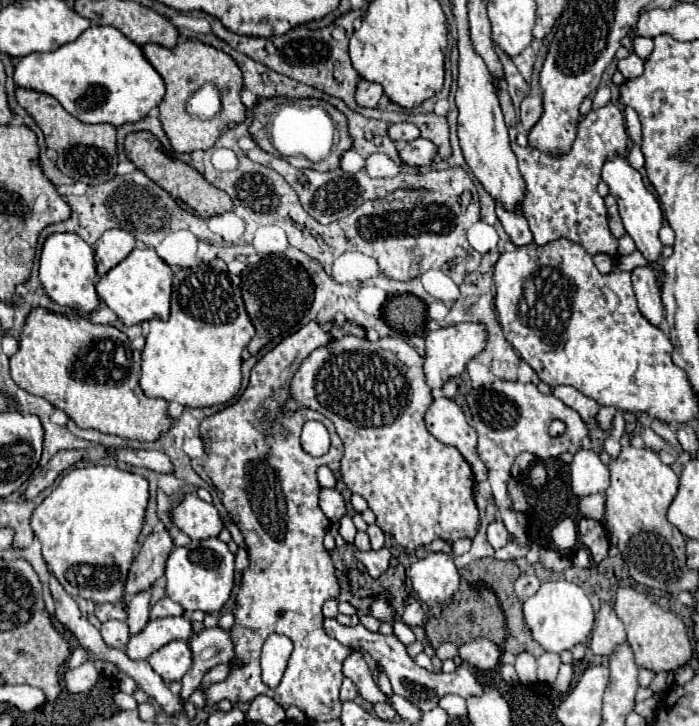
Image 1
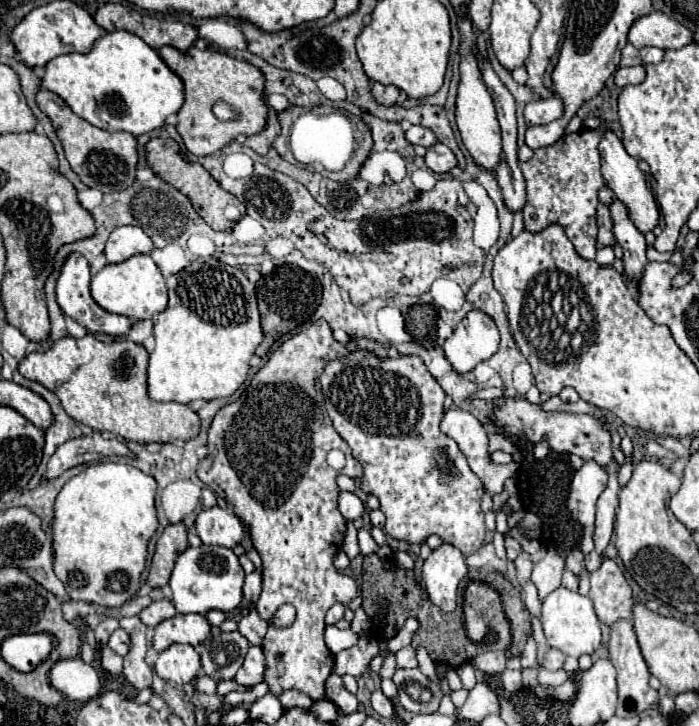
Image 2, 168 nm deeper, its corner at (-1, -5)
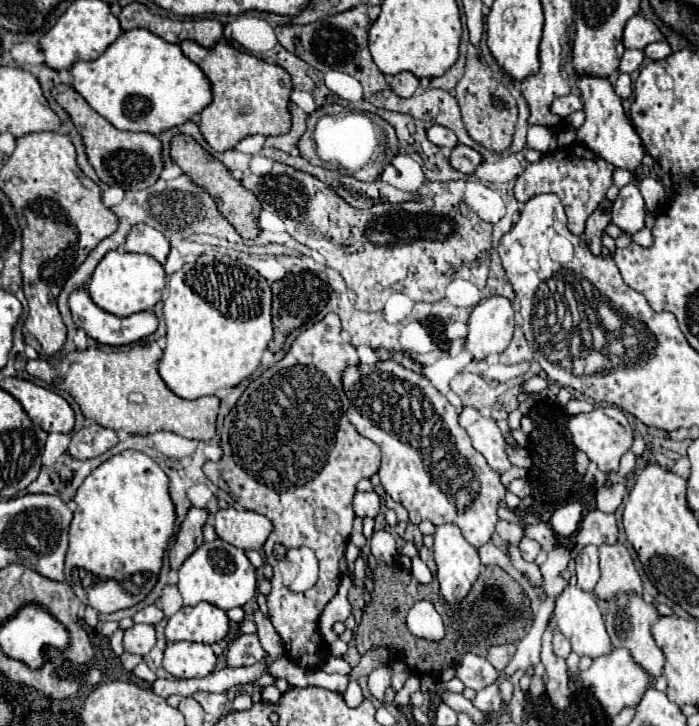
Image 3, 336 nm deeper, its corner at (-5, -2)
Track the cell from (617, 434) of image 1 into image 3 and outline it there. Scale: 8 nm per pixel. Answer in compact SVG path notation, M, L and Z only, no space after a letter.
M628 451L628 453L622 457L622 461L620 461L618 475L620 475L620 477L626 477L628 473L632 473L632 471L634 471L634 465L636 465L636 457L634 457L634 453L632 453L632 451Z

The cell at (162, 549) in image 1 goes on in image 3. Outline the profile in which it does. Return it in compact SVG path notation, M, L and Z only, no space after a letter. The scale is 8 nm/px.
M192 507L186 515L186 519L180 525L180 531L176 535L176 541L168 553L170 557L170 567L178 569L200 545L202 545L202 529L206 525L208 511Z

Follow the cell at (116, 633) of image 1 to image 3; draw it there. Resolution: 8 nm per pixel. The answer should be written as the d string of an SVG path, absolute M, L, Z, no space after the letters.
M134 625L124 631L124 649L136 655L148 655L156 645L156 631L152 625Z

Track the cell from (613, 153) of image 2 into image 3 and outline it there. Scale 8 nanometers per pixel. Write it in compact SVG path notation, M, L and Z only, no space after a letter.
M574 73L574 79L576 79L576 85L582 93L584 113L586 113L586 121L578 129L578 139L586 147L590 147L598 157L608 161L610 165L624 167L628 171L638 169L642 165L642 157L646 151L642 147L638 133L630 125L630 119L622 107L620 97L614 93L610 79L608 77L594 77L594 75L580 75L580 73Z

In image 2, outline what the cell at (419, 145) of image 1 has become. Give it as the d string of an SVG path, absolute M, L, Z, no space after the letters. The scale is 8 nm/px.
M436 142L434 146L430 146L426 150L426 156L424 156L424 162L430 170L438 172L438 174L444 174L448 172L450 168L456 166L456 156L452 154L452 150L440 142Z

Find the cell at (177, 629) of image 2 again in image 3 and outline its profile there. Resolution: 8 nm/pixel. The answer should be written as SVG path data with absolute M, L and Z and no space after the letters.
M198 603L194 607L182 607L168 619L166 639L174 641L196 641L196 643L216 643L228 635L228 615L226 611L210 605Z

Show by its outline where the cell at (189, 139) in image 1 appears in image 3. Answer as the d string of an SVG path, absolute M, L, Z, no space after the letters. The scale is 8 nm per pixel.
M194 41L180 43L184 55L192 59L210 79L214 101L200 117L200 131L214 151L234 149L244 137L250 135L286 135L292 127L292 115L288 111L292 79L286 69L266 63L264 59L244 53L228 43L216 47L202 47Z

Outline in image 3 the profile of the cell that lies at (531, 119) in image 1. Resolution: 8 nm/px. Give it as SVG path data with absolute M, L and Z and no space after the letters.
M570 93L570 95L564 95L564 97L558 97L554 103L552 103L552 111L560 117L568 117L570 113L574 111L580 111L582 109L582 101L578 95Z

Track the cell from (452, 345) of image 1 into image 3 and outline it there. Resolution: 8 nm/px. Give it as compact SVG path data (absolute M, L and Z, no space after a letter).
M494 295L480 301L468 321L466 349L476 361L486 359L490 353L502 353L514 335L514 307L510 299Z

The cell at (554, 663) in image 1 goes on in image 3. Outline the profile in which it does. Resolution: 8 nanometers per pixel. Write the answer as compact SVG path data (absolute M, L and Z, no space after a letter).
M556 629L554 631L554 639L552 639L552 647L554 647L554 653L556 653L556 657L568 657L568 653L570 653L570 641Z

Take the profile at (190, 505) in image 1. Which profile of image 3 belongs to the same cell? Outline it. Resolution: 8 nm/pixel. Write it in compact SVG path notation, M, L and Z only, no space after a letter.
M236 507L220 509L216 513L214 527L220 539L244 551L250 549L258 551L268 539L270 531L274 529L270 519L266 519L264 515L246 509L236 509Z

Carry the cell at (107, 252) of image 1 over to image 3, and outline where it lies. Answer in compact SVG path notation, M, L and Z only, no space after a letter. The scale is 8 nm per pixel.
M136 225L130 231L130 235L126 237L124 251L146 253L146 255L154 257L158 263L164 263L170 253L170 243L160 231L148 227L148 225Z

